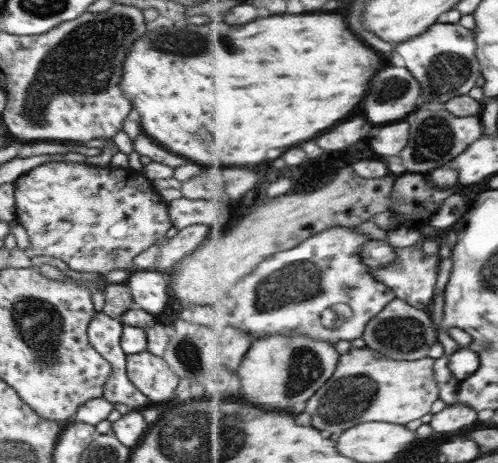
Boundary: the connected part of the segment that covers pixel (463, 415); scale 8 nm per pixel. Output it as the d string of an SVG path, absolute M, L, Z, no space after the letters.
M464 404L447 405L445 409L433 415L430 422L434 430L438 432L460 433L460 430L468 430L480 422L478 411Z

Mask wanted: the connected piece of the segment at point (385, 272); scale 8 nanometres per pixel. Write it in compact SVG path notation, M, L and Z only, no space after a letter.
M417 245L397 248L397 251L399 254L397 262L380 268L371 268L371 271L380 282L394 289L398 298L407 300L420 310L431 310L438 276L440 276L440 264L442 264L440 255L426 255L422 247L418 248Z

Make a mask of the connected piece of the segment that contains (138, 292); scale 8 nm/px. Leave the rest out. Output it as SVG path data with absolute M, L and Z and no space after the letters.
M154 269L129 274L126 284L140 309L153 315L164 310L170 297L168 276Z

